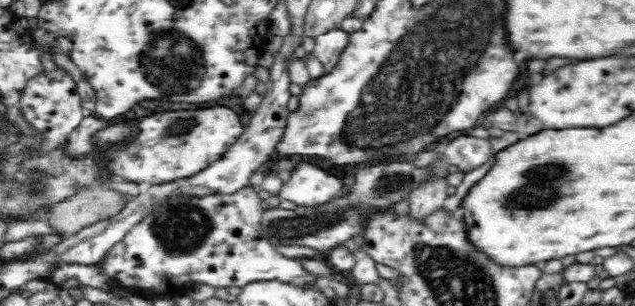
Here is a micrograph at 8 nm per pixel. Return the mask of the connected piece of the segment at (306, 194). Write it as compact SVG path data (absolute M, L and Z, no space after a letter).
M301 164L291 172L289 180L284 182L277 195L297 206L314 207L338 196L341 188L343 181L337 175L313 164Z

